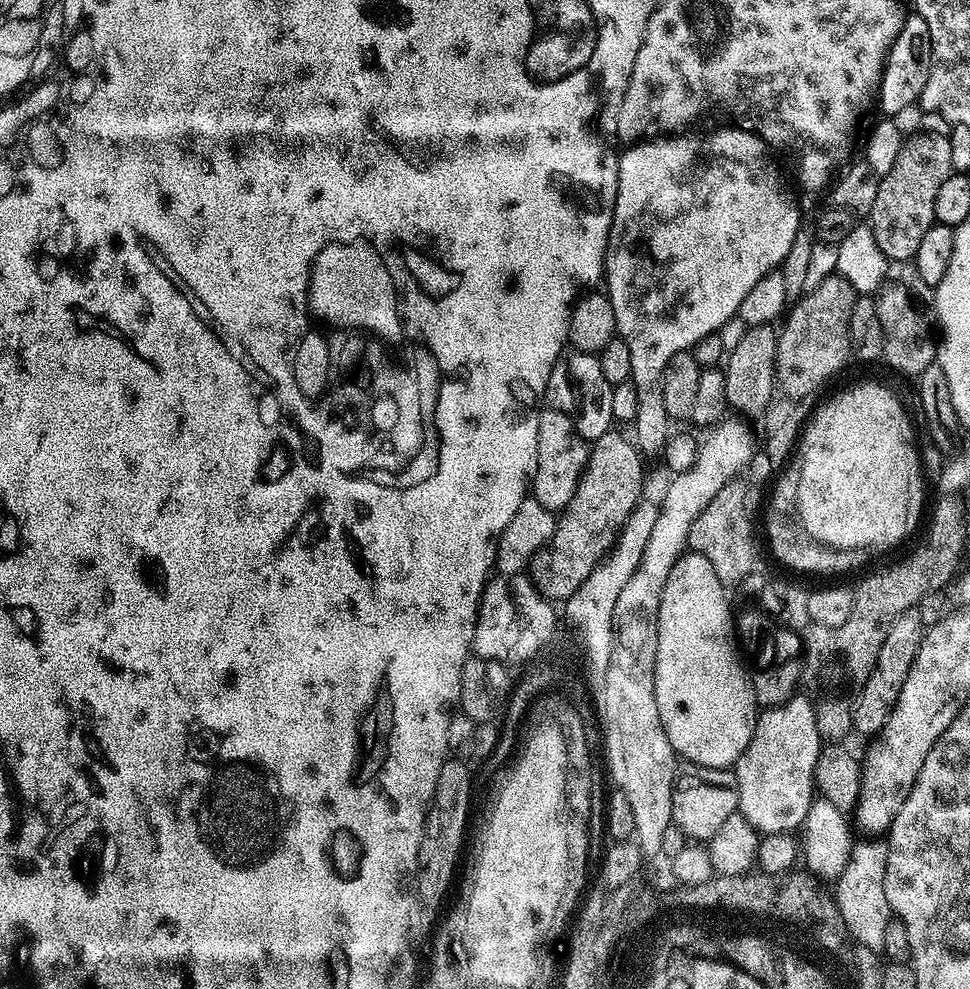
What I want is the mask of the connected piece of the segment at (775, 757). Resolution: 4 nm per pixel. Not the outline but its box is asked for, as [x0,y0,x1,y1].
[736,694,822,833]

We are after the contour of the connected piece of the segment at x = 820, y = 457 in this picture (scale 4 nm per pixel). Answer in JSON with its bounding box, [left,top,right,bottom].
[797,384,917,550]

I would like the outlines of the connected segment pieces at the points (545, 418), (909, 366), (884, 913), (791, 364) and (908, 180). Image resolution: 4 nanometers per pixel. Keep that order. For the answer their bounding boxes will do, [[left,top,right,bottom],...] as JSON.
[[530,407,589,514],[874,282,938,377],[834,838,892,952],[776,274,857,401],[866,131,954,262]]

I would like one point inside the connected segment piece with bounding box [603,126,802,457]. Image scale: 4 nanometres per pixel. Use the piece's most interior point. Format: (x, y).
(698, 221)

